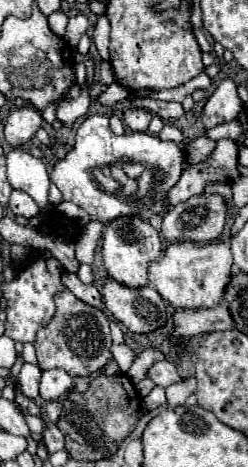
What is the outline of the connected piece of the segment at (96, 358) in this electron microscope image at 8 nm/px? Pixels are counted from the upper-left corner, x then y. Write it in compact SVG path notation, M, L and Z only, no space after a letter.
M70 290L56 292L56 314L48 324L44 324L36 334L36 356L40 370L62 368L70 376L90 376L100 370L110 360L110 328L108 318L100 308L94 308L82 300L78 300Z

